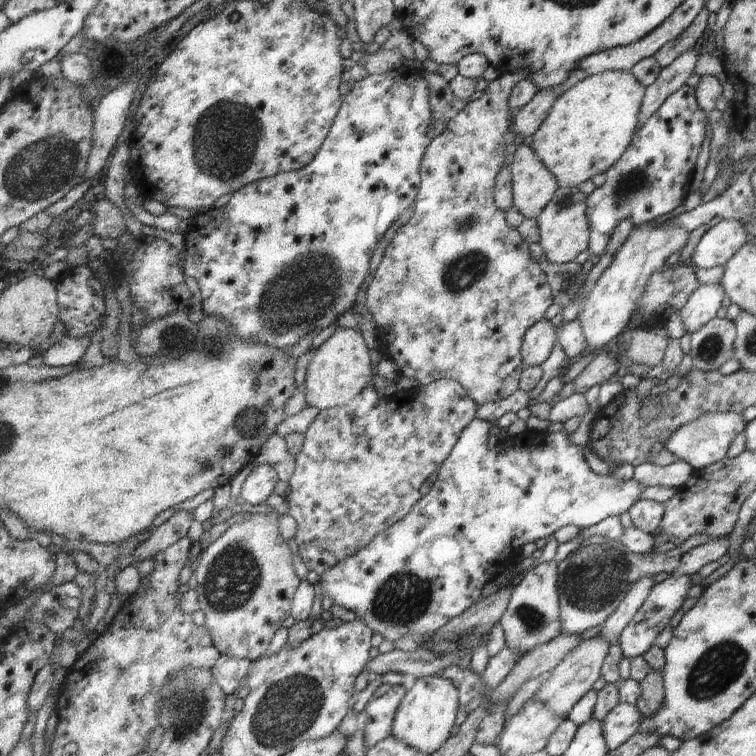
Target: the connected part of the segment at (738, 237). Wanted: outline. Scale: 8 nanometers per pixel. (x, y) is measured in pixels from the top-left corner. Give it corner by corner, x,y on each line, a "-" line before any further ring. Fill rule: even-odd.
721,219
705,231
690,257
694,267
724,265
748,241
749,235
739,221

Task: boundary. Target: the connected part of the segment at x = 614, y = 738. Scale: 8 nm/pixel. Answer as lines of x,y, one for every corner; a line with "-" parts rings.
617,703
602,721
603,738
608,752
621,746
638,731
641,715
635,705

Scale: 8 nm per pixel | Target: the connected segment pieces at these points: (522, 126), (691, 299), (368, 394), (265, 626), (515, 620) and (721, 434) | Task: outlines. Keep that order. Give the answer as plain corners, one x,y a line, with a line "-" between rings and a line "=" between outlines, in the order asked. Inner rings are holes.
578,68
571,70
563,84
559,84
555,88
538,90
525,106
519,108
514,116
514,122
511,123
511,130
516,135
517,141
520,142
524,138
531,137
543,122
543,118
549,112
555,98
570,86
577,84
583,77
583,72
=
720,283
699,285
688,296
685,304
679,309
679,318
683,330
689,334
697,332
717,314
723,300
723,287
=
445,378
436,380
433,384
420,385
415,390
407,390
407,392
401,392
401,394
395,394
395,396
387,396
387,398
379,396
371,382
349,404
326,411
319,411
316,419
304,433
306,438
305,444
301,454
298,454
295,458
295,470
289,480
291,494
289,494
289,498
287,499
288,506
290,507
288,514
298,522
299,532
295,541
298,544
299,556
306,568
309,571
316,572
319,576
323,576
330,568
335,568
343,560
355,556
362,548
369,546
378,534
385,532
393,524
397,524
400,520
403,520
421,500
419,488
427,482
429,476
433,476
442,467
442,464
446,462
449,455
457,446
459,439
462,438
463,431
478,416
478,410
479,405
475,402
474,397
470,395
470,392
458,380
=
247,514
241,522
235,522
218,539
204,548
198,548
198,559
193,575
198,585
200,610
205,614
205,626
211,633
215,648
221,655
229,655
251,662
265,655
274,636
292,616
295,595
302,583
293,566
293,552
287,540
279,534
280,514
=
552,560
536,564
516,578
507,606
499,618
505,646
515,648
522,655
563,634
556,578
556,563
=
705,412
699,418
675,428
675,432
671,432
667,442
662,442
663,450
673,454
677,460
686,462
693,469
705,468
726,456
729,444
739,432
744,431
747,423
741,413

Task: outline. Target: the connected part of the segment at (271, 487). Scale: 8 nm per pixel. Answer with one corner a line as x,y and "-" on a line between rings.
256,464
245,478
241,488
241,499
253,506
265,504
275,492
279,478
277,470
269,464

